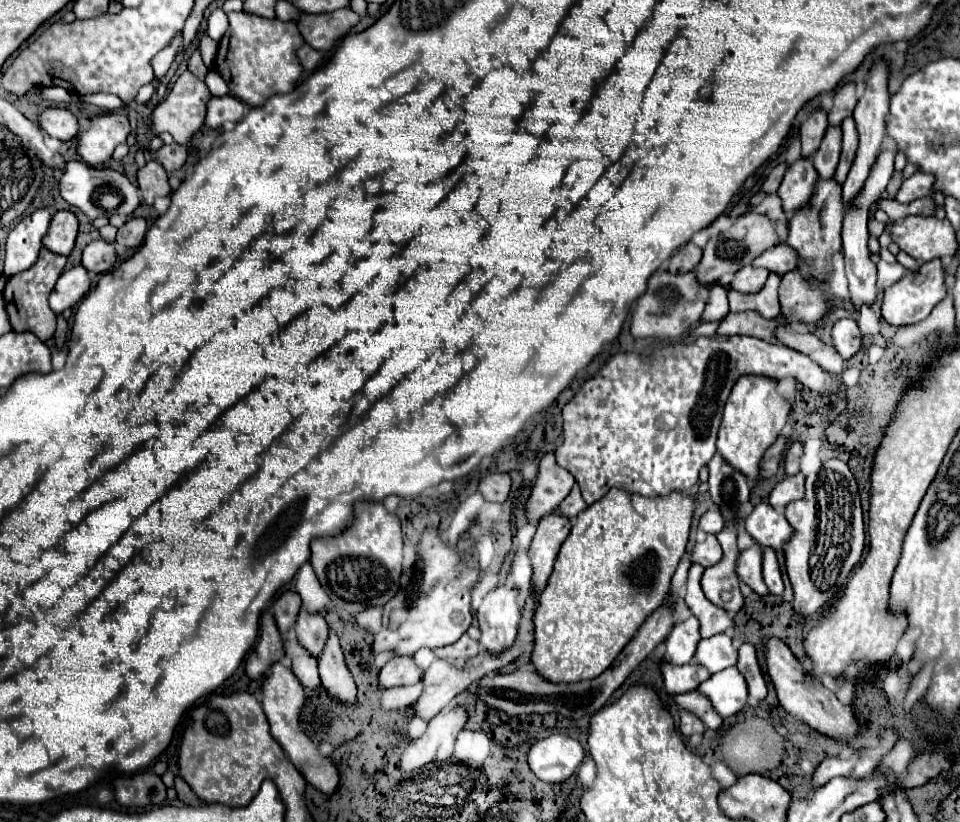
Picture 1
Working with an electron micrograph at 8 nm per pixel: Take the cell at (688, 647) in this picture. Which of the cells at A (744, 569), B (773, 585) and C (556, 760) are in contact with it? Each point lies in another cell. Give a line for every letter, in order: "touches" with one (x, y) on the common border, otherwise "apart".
A: apart
B: apart
C: apart

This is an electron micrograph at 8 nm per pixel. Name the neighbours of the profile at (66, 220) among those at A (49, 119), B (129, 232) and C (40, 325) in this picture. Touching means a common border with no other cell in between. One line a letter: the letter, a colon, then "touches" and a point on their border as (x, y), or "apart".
A: apart
B: apart
C: touches (54, 251)

